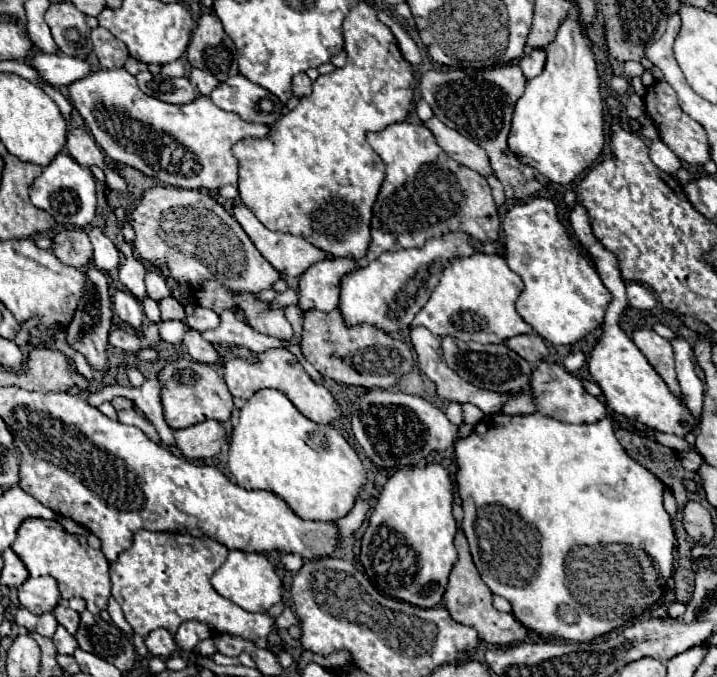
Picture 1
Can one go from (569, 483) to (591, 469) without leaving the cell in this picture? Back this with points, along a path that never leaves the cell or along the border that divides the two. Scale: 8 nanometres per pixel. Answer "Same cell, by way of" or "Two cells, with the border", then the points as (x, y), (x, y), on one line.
Same cell, by way of (580, 476)

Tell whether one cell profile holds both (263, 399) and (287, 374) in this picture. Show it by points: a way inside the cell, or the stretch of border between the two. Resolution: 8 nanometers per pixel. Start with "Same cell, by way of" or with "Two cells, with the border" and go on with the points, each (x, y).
Two cells, with the border (243, 402), (252, 398), (258, 390), (266, 388), (279, 390), (312, 422), (317, 422), (321, 425), (333, 425)

